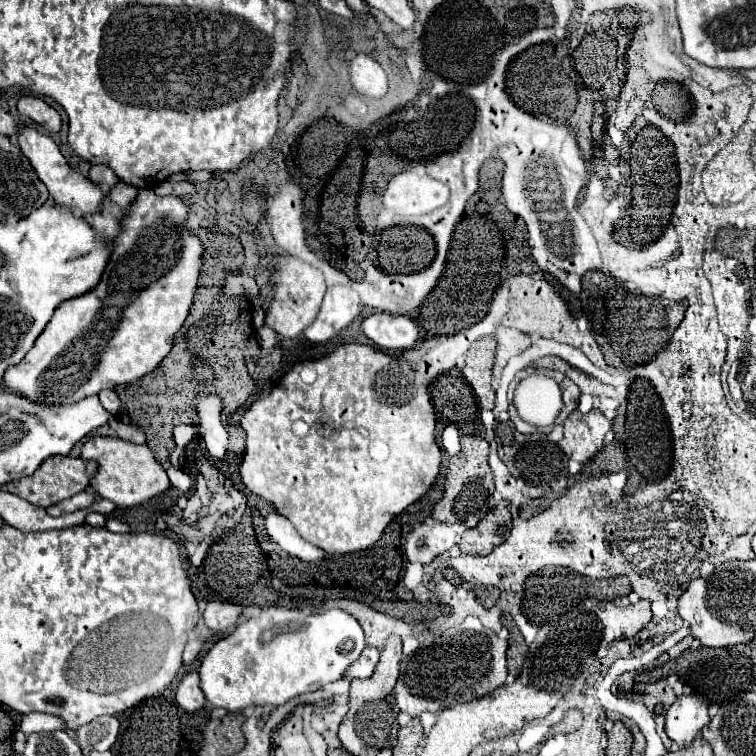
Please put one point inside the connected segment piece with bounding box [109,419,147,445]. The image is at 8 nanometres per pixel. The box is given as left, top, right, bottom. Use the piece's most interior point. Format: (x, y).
(133, 433)

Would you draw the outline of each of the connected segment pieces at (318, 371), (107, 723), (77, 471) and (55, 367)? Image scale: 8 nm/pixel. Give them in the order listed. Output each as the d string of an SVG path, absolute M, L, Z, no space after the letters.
M349 343L349 345L337 347L333 353L329 353L323 359L293 365L293 369L283 375L283 379L271 389L269 395L257 399L243 413L241 427L247 433L247 447L245 447L243 463L239 467L245 487L251 493L273 503L277 513L287 517L295 525L295 529L299 531L299 535L303 539L307 539L309 543L313 543L329 553L353 553L353 551L371 547L381 537L387 523L397 513L401 513L405 507L415 503L429 489L429 485L439 475L439 467L441 467L441 451L435 441L435 411L433 411L427 387L423 387L421 383L415 381L415 373L409 367L409 363L405 363L403 359L395 359L395 357L383 353L381 349L375 349L369 345Z
M111 715L97 717L95 721L81 725L75 735L77 743L81 749L97 749L97 751L107 751L119 733L119 721Z
M53 455L49 459L45 459L41 463L41 467L29 475L29 477L23 477L23 479L17 479L17 481L11 481L5 485L5 491L37 505L37 507L51 507L79 491L83 491L91 477L95 475L97 471L97 463L95 461L83 461L81 457L63 457L63 455Z
M139 189L137 197L133 199L133 203L129 205L127 213L123 215L123 219L119 221L119 227L121 231L115 235L115 239L111 239L111 257L109 257L109 263L105 267L105 273L101 277L101 281L97 283L95 289L79 295L79 297L73 297L71 301L63 301L63 305L59 305L59 309L55 309L53 313L53 319L49 321L47 329L43 329L43 333L37 337L33 349L23 357L21 363L17 365L11 365L11 369L5 371L3 375L3 385L5 389L9 391L15 391L15 393L21 393L33 401L43 401L43 403L75 403L75 401L81 401L83 397L89 397L89 395L97 395L99 391L103 389L113 389L117 385L127 385L135 379L141 379L143 375L151 373L165 357L167 353L171 351L171 345L173 345L173 337L175 333L183 327L187 315L189 315L189 309L193 305L193 297L199 289L199 275L201 275L201 267L203 267L203 243L199 237L195 237L189 227L185 227L183 223L187 223L189 219L189 205L179 199L179 197L159 197L155 195L151 189Z

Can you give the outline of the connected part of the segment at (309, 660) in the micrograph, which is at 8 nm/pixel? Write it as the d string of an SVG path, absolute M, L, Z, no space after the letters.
M267 607L267 609L261 611L259 617L251 617L251 619L247 619L245 623L237 625L231 635L223 637L221 641L217 641L217 643L209 649L209 653L205 655L205 659L203 659L203 663L201 663L201 669L199 669L199 673L201 673L201 689L203 689L205 697L207 697L215 707L223 707L223 709L227 709L227 711L243 711L243 709L247 709L247 707L251 707L251 705L275 705L275 707L277 707L277 705L287 703L287 701L293 699L293 697L299 697L299 695L303 695L303 693L321 689L321 687L309 687L309 673L323 673L323 675L319 675L319 677L331 679L331 683L333 683L333 675L335 675L335 673L337 673L335 679L341 679L341 677L345 675L345 671L349 669L349 665L359 659L363 647L365 647L365 635L363 635L361 625L355 621L355 617L351 617L351 615L345 613L343 609L329 609L329 611L317 613L317 615L303 615L303 613L297 611L297 609Z

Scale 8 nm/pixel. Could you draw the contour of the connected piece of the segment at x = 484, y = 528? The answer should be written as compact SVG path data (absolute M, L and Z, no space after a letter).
M503 505L491 509L477 527L467 529L461 539L461 551L467 555L489 555L497 545L501 545L511 531L511 517Z

